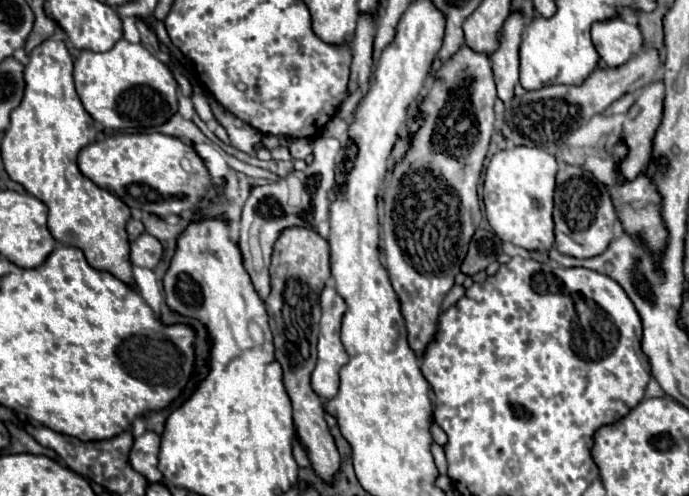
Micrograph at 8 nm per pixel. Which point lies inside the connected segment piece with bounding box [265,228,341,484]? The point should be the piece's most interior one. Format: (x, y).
(300, 267)

